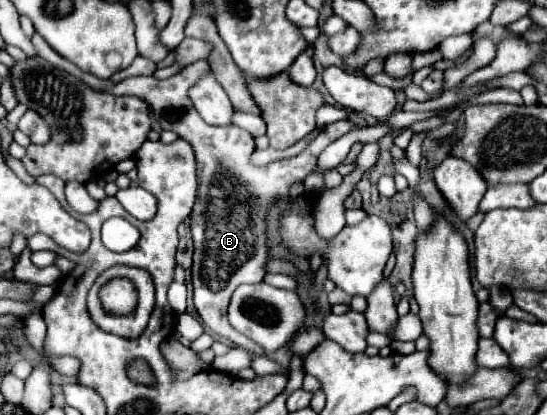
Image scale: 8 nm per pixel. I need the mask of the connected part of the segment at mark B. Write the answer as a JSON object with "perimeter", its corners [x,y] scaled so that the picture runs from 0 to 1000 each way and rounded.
{"perimeter":[[[360,145],[338,159],[327,178],[287,193],[280,183],[250,183],[232,188],[218,202],[203,202],[199,193],[181,193],[170,183],[170,212],[207,222],[210,231],[254,231],[276,251],[287,294],[298,313],[324,318],[335,337],[353,352],[360,386],[360,482],[349,511],[349,569],[356,588],[353,607],[353,704],[356,704],[356,742],[393,805],[415,814],[455,843],[459,853],[481,858],[484,843],[448,814],[448,805],[433,800],[415,771],[415,737],[422,708],[441,684],[473,684],[488,660],[488,636],[499,622],[495,598],[488,588],[488,516],[495,492],[510,482],[532,482],[528,458],[539,443],[554,443],[554,434],[580,405],[580,376],[634,318],[656,313],[642,289],[612,294],[587,308],[583,328],[539,381],[506,386],[488,400],[466,400],[459,390],[459,371],[466,366],[463,328],[437,304],[382,304],[364,270],[356,265],[346,212],[382,173],[378,145]]]}

